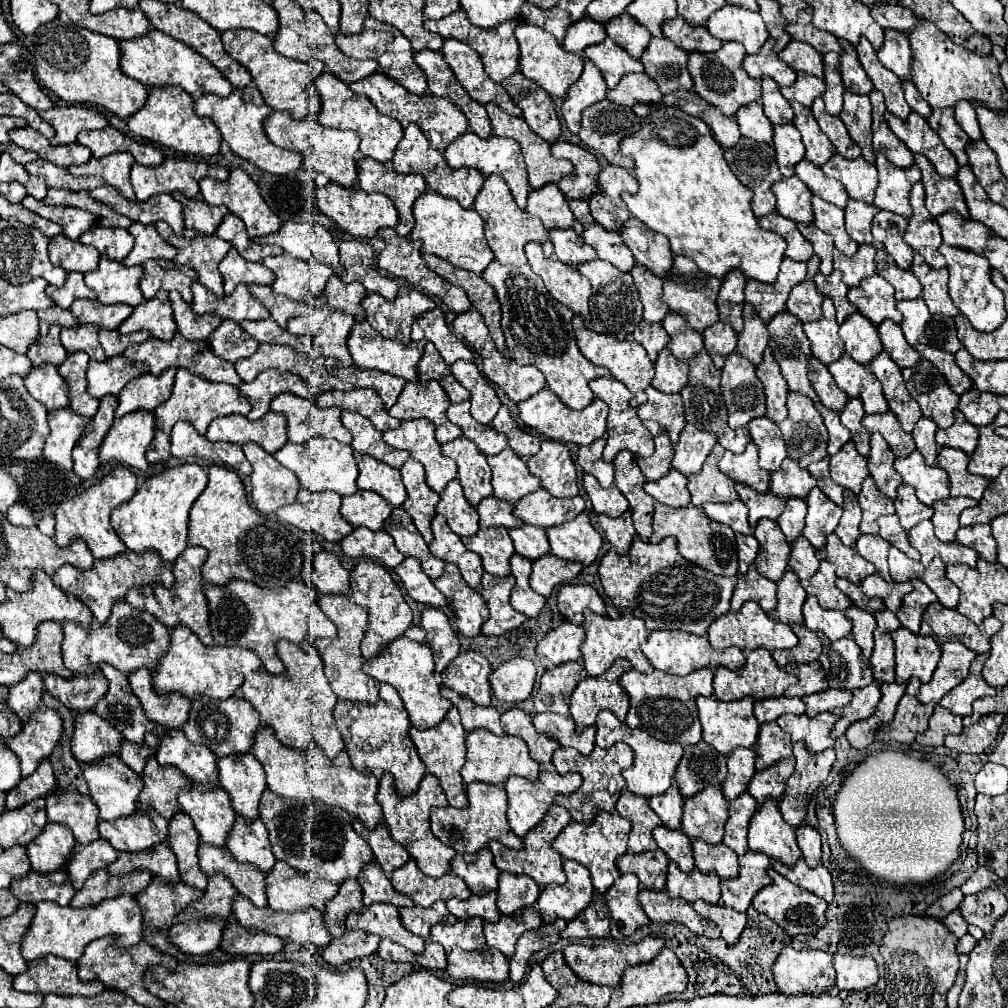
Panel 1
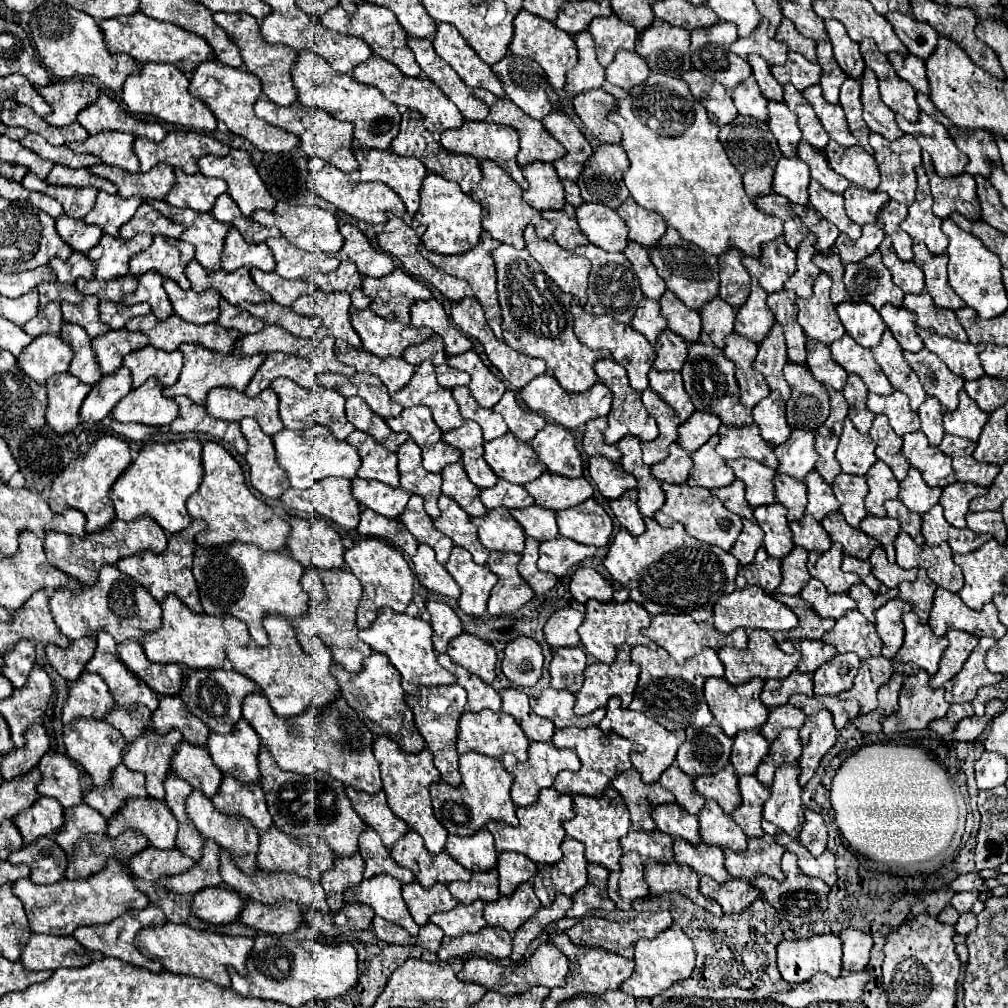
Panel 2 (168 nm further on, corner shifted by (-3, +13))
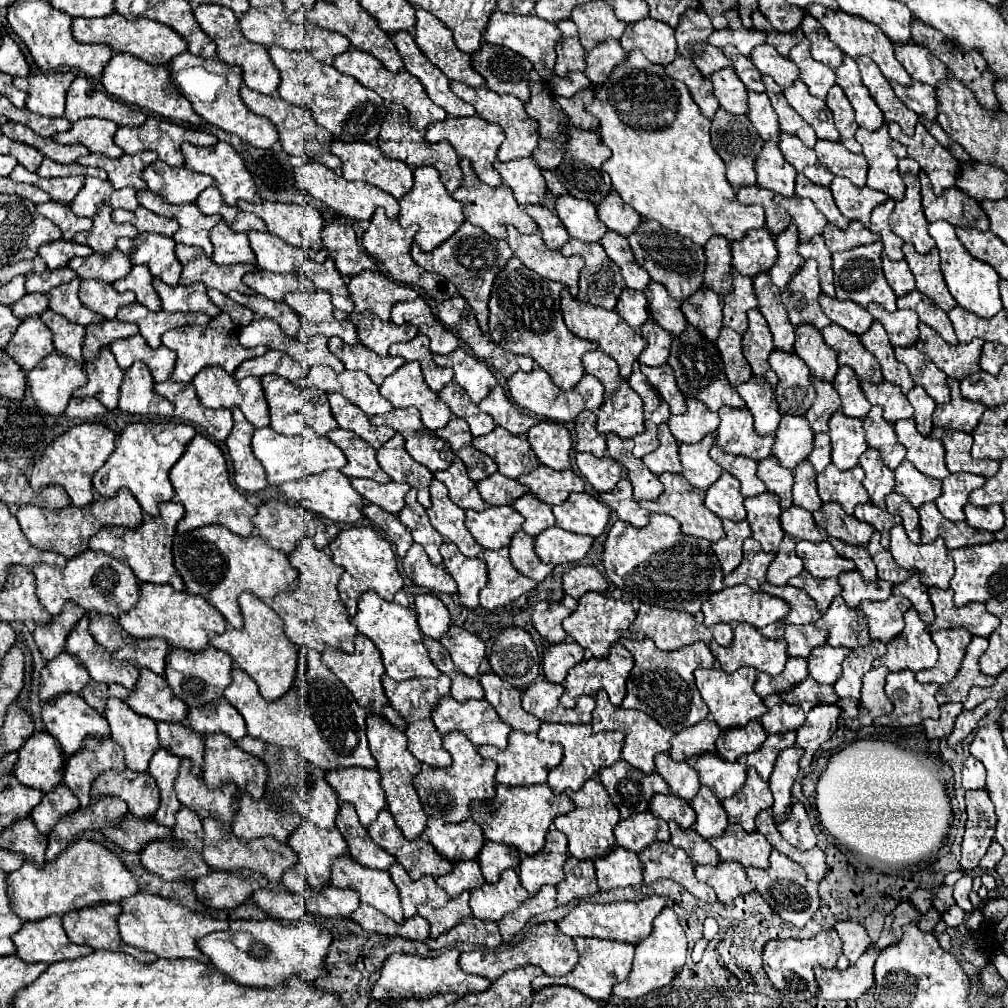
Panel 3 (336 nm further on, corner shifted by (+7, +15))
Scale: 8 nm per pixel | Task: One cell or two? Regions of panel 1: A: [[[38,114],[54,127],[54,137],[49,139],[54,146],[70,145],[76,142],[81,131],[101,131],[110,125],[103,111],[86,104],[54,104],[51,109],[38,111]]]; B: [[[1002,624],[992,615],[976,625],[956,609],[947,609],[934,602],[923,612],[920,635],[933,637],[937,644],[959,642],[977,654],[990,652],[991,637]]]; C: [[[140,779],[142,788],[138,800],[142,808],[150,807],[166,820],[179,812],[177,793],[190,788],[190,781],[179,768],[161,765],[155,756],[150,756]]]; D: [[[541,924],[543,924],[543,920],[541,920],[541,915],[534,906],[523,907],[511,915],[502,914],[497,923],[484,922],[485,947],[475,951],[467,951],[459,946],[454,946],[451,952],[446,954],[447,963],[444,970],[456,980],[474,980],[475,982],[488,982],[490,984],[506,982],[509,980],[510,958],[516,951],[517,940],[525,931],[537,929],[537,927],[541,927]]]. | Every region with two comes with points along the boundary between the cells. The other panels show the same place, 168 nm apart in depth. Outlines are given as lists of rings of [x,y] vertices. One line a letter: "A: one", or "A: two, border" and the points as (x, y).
A: one
B: one
C: one
D: two, border (486, 945), (494, 946), (509, 958)

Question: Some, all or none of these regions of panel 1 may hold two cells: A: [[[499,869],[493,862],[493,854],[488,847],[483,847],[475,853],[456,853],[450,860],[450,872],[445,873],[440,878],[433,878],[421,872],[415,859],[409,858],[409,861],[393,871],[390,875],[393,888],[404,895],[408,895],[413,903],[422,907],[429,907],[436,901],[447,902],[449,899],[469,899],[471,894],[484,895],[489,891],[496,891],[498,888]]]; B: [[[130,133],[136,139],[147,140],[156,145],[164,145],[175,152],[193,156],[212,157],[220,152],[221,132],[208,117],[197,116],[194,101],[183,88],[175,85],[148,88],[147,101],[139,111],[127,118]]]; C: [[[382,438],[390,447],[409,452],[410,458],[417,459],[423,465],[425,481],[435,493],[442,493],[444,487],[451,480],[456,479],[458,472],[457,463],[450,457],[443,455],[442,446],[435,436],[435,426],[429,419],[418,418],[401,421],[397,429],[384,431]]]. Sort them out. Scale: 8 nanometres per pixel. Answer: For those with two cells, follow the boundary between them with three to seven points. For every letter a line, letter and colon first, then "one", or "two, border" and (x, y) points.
A: two, border (450, 872), (452, 871), (456, 874), (472, 893)
B: one
C: one

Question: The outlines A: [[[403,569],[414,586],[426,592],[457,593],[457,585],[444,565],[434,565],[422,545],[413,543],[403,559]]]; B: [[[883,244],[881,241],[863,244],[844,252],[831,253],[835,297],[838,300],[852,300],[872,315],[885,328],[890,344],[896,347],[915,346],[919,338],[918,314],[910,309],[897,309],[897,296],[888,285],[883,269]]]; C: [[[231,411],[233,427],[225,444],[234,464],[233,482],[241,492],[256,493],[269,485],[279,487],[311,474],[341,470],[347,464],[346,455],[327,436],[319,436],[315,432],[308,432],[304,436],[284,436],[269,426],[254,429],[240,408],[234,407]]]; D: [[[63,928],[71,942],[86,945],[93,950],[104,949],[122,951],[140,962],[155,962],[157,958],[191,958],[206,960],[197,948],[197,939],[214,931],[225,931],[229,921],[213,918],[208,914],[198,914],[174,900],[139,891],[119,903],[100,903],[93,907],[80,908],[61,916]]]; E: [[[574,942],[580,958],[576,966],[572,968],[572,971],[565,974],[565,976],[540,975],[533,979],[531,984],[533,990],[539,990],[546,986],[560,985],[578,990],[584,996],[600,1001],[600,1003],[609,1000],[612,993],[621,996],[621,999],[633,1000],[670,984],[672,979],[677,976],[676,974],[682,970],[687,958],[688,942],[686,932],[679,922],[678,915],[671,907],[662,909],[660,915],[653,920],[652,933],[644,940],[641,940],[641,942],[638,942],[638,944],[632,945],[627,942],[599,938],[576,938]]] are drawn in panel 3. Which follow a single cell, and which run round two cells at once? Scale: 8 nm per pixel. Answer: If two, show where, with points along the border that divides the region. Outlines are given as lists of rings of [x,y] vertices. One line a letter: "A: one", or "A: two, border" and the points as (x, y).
A: one
B: two, border (865, 307), (870, 302), (874, 302), (882, 305), (888, 311), (897, 309)
C: two, border (255, 429), (251, 435), (251, 452), (261, 464), (265, 480), (269, 484)
D: two, border (119, 903), (120, 913), (116, 918), (119, 935), (131, 946), (151, 951), (157, 957)
E: two, border (635, 945), (631, 968), (627, 975), (612, 989), (613, 992)

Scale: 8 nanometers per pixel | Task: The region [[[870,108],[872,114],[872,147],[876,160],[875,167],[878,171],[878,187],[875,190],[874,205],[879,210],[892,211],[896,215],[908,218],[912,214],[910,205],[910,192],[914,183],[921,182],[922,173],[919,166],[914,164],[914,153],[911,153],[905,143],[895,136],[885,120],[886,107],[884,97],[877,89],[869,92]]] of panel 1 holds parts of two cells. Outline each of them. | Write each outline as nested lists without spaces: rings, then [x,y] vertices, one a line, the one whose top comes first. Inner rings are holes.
[[[877,89],[869,92],[870,108],[872,114],[872,147],[887,157],[889,162],[897,167],[911,167],[914,164],[914,153],[911,153],[905,143],[895,136],[885,120],[886,107],[884,97]]]
[[[876,152],[875,167],[878,171],[878,187],[875,190],[874,205],[879,210],[892,211],[908,218],[912,214],[910,192],[914,183],[921,182],[922,173],[916,164],[911,167],[897,167],[885,155]]]

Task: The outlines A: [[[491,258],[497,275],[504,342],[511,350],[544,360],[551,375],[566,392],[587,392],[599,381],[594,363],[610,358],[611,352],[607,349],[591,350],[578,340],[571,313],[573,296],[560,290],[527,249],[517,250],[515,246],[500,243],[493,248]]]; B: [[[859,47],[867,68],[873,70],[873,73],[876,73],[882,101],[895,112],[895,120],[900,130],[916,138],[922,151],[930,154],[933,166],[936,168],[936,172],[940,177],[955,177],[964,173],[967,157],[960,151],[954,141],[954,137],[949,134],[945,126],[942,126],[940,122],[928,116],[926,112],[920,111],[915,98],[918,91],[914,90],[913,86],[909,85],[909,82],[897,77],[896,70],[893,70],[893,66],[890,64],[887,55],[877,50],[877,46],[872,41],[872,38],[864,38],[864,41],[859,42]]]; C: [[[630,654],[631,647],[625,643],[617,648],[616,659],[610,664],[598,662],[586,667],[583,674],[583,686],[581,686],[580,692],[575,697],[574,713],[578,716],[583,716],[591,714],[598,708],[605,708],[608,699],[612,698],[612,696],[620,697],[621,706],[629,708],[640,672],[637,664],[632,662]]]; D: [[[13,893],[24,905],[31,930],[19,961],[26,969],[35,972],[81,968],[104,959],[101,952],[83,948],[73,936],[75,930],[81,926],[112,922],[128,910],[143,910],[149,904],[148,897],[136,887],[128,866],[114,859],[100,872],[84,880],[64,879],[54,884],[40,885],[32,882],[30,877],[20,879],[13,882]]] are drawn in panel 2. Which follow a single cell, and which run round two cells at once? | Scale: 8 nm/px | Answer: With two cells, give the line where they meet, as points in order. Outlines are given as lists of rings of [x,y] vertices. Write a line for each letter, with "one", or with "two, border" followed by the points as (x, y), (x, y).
A: one
B: two, border (920, 111), (915, 121), (910, 121), (899, 113), (895, 113)
C: one
D: two, border (31, 933), (52, 934), (72, 935)

